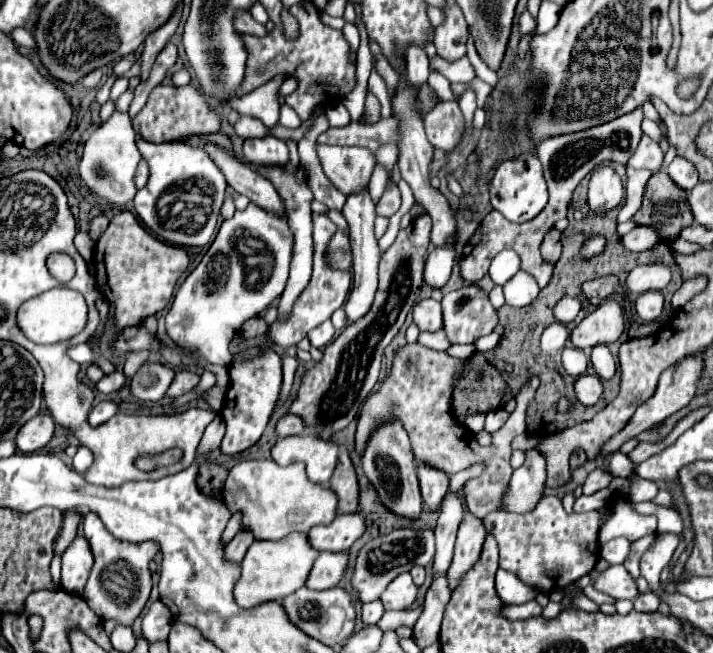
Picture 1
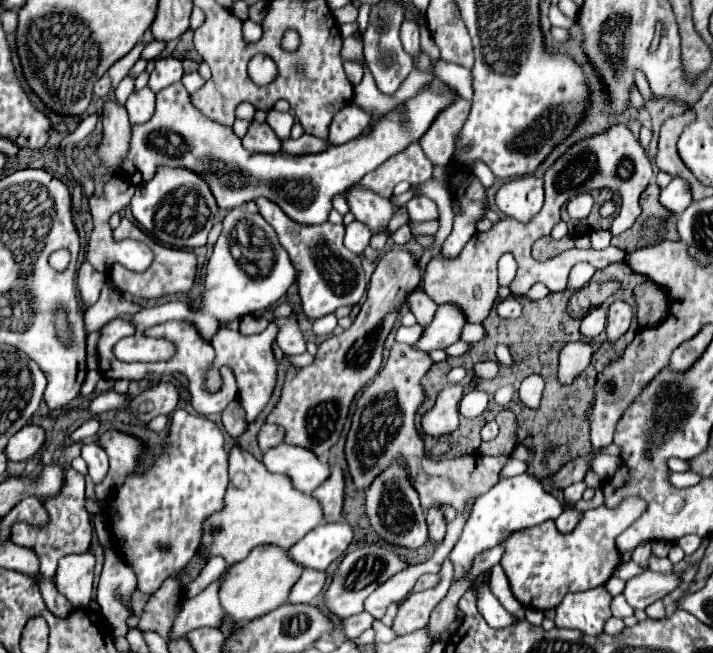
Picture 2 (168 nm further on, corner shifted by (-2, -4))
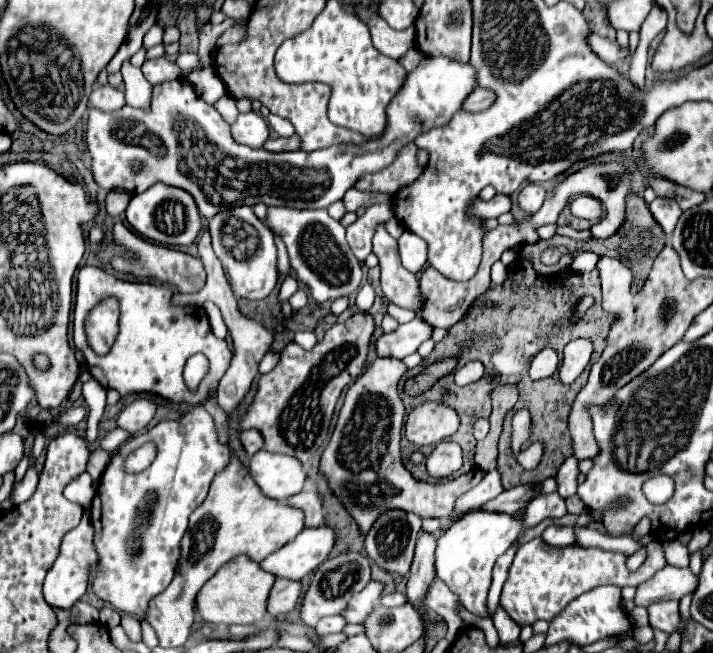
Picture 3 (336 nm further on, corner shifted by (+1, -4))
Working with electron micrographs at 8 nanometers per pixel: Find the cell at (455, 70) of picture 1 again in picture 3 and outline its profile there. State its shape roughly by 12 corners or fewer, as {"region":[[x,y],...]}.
{"region":[[379,224],[372,252],[383,294],[409,310],[421,304],[419,280],[403,268],[398,243]]}

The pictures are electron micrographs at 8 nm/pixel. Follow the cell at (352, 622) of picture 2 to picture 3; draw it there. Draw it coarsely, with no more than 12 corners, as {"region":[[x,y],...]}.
{"region":[[325,616],[317,622],[317,634],[341,632],[345,620],[341,616]]}

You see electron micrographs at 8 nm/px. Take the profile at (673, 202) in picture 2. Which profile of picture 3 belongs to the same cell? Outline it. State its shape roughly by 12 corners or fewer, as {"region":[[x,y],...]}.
{"region":[[655,198],[653,218],[669,238],[681,216],[675,200]]}

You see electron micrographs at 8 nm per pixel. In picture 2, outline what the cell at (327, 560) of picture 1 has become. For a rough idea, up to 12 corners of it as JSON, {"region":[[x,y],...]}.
{"region":[[306,568],[288,602],[310,604],[326,584],[326,572]]}

